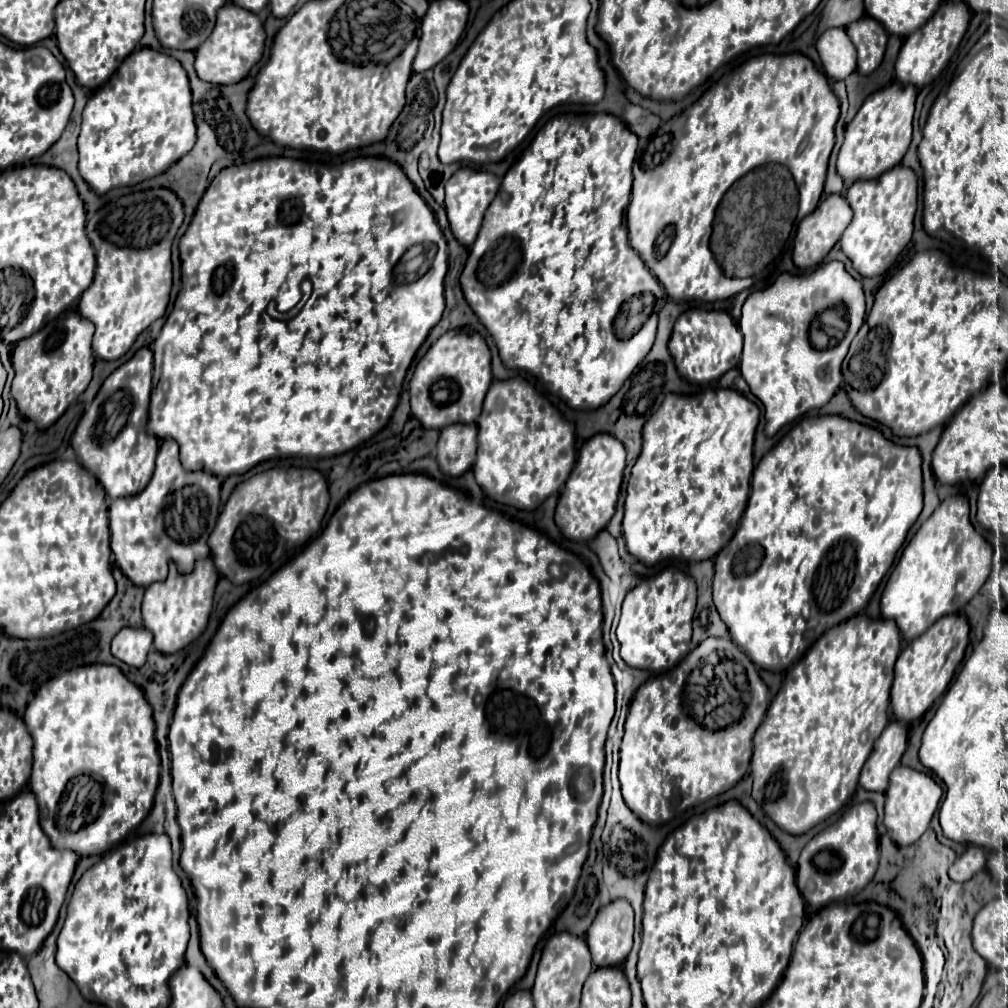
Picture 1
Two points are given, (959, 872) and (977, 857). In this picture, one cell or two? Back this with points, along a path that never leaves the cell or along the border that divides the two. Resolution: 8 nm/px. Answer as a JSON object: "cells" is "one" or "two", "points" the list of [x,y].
{"cells":"one","points":[[969,871]]}

